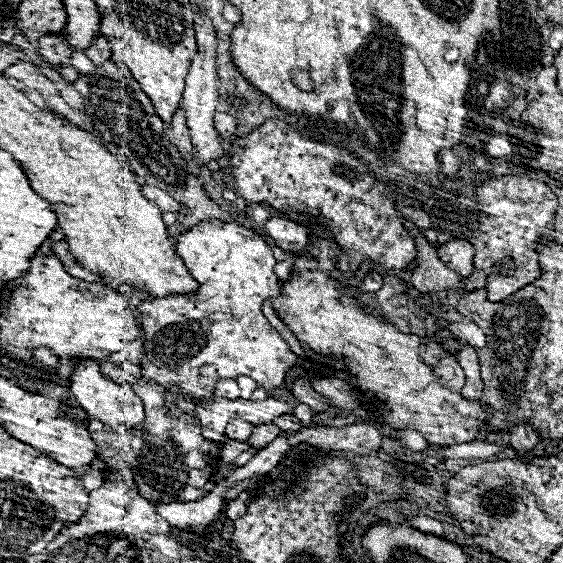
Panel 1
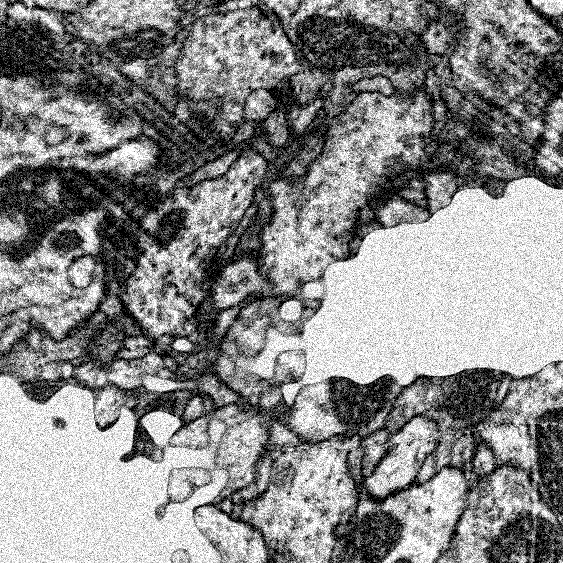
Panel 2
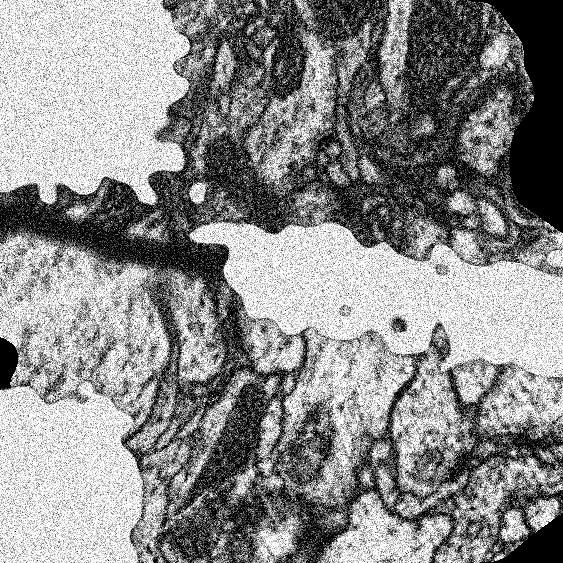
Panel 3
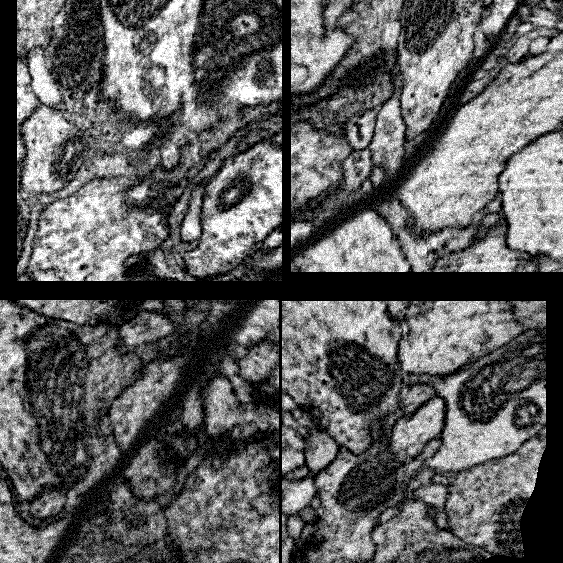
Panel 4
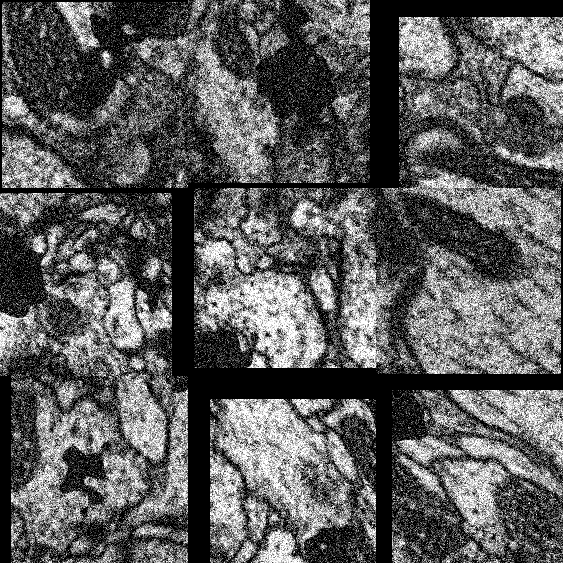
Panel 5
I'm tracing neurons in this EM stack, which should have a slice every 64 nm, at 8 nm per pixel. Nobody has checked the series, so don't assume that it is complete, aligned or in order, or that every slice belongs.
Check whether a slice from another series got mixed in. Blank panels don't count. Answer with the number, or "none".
none

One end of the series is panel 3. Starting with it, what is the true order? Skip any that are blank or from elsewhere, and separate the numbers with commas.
3, 5, 1, 2, 4

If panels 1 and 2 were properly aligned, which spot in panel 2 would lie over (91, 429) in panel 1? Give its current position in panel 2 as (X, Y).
(427, 475)

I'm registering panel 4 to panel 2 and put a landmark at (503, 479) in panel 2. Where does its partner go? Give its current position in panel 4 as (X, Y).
(455, 507)

